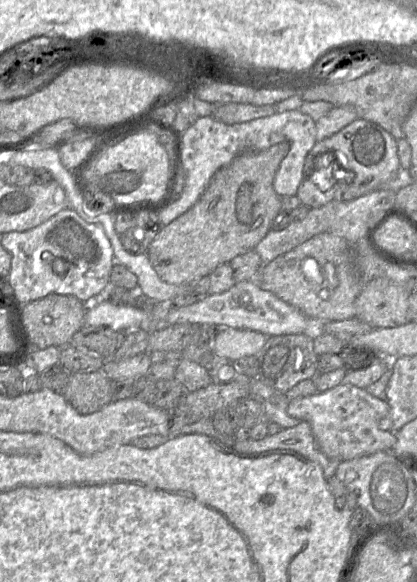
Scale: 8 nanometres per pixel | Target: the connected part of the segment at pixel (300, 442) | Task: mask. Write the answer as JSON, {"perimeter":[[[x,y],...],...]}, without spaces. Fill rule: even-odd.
{"perimeter":[[[301,421],[292,428],[286,428],[274,435],[268,435],[262,440],[235,441],[233,448],[239,453],[257,454],[268,450],[293,450],[309,461],[321,466],[325,479],[335,475],[339,461],[326,457],[320,450],[311,426]]]}

